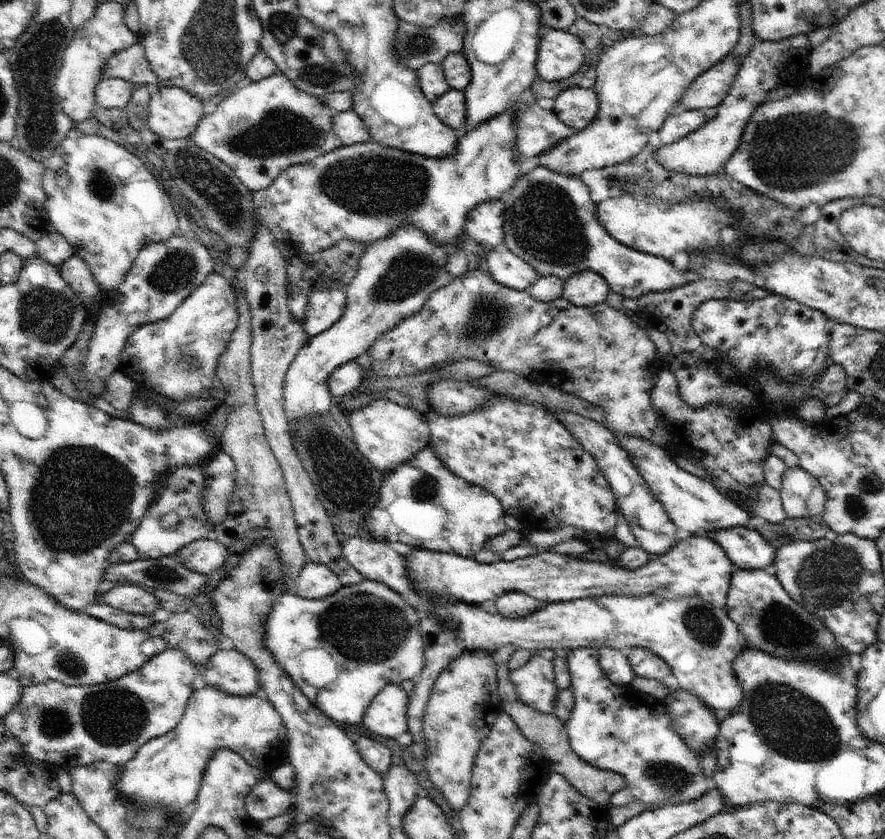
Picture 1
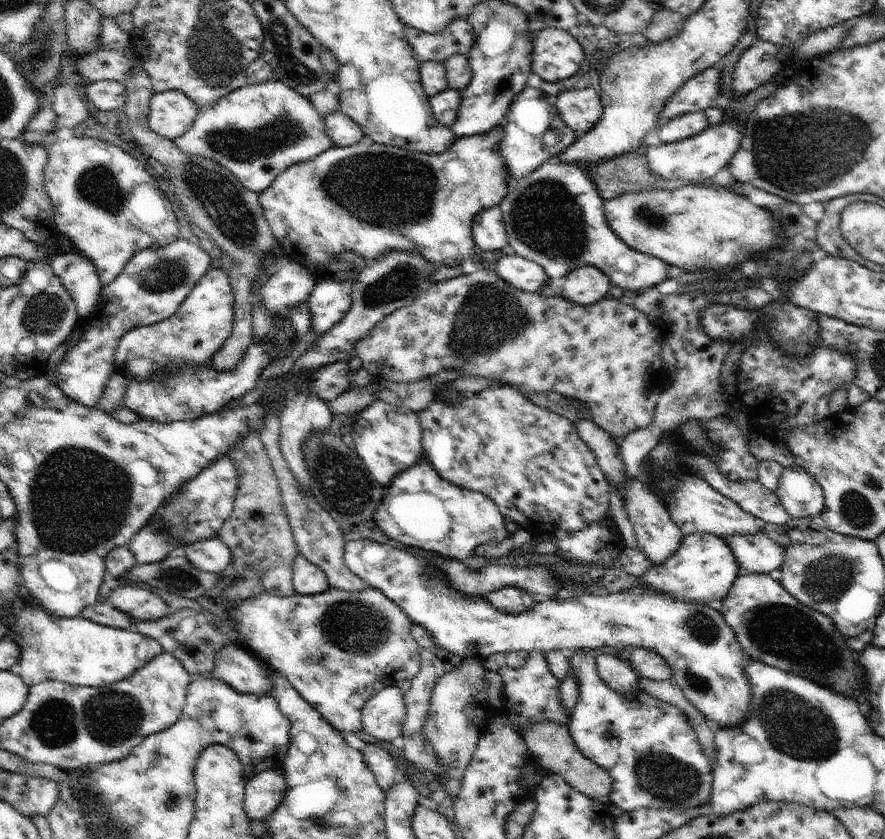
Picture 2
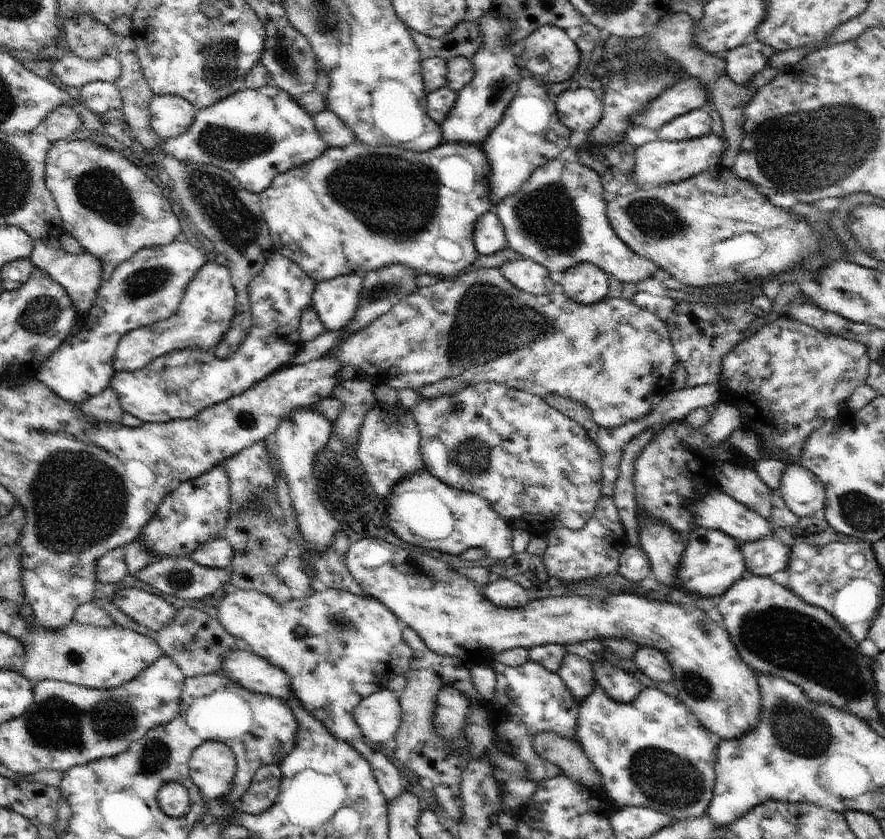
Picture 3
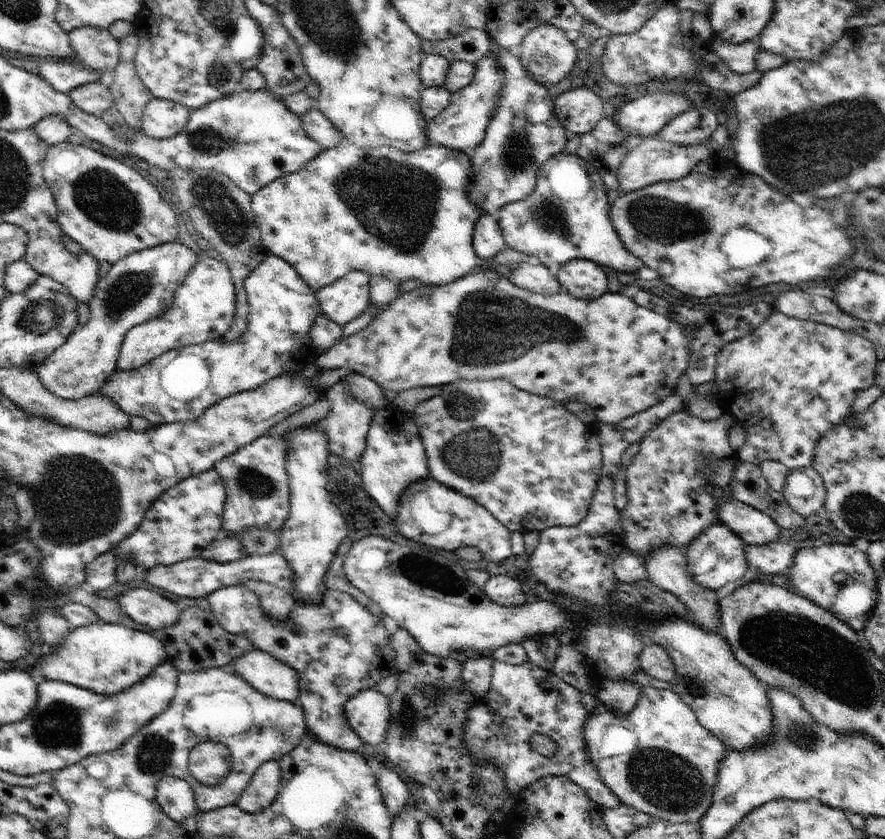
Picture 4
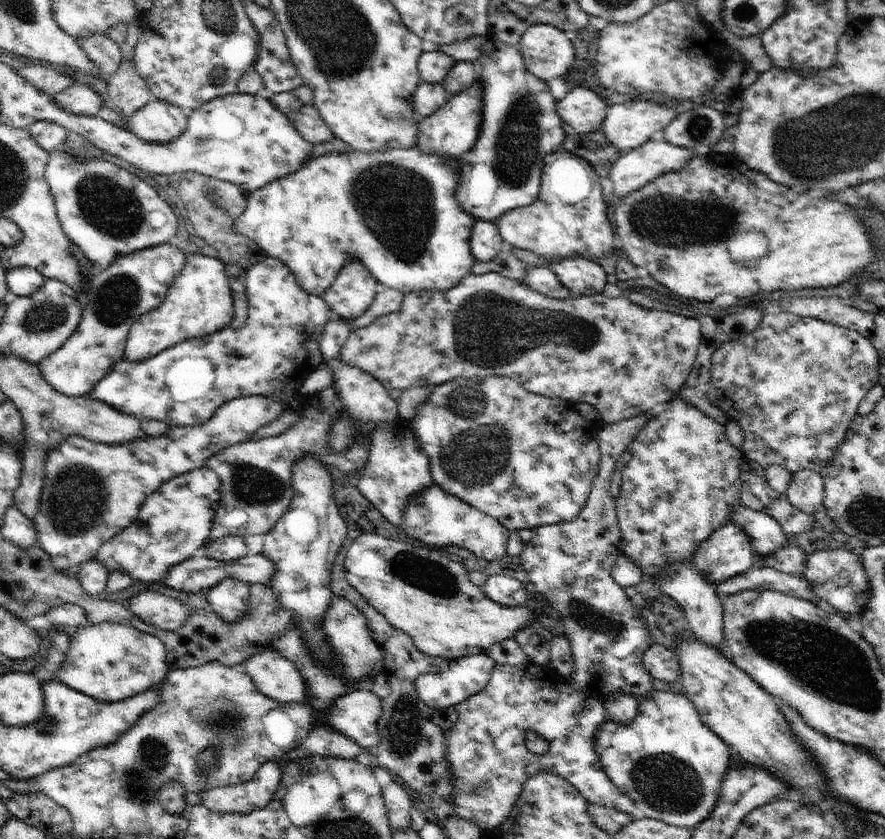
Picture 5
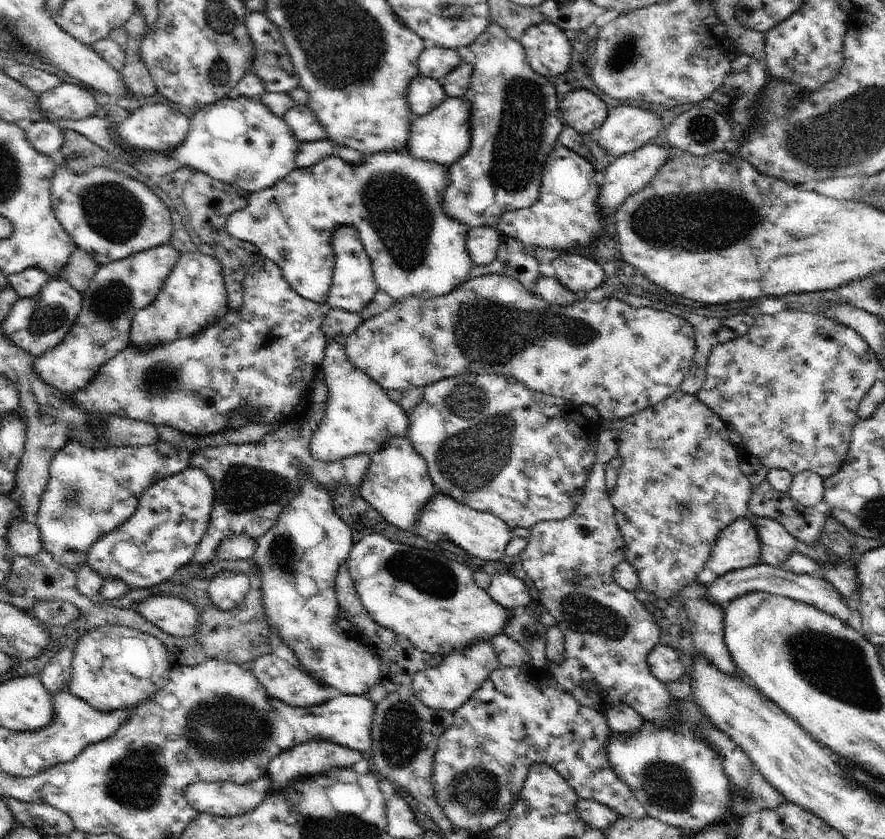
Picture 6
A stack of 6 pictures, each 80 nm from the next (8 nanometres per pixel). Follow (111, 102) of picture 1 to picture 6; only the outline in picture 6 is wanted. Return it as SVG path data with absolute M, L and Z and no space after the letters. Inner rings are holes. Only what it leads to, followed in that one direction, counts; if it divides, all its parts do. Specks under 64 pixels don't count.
M62 83L53 91L39 95L39 107L47 120L80 120L96 115L99 106L92 92L72 83Z

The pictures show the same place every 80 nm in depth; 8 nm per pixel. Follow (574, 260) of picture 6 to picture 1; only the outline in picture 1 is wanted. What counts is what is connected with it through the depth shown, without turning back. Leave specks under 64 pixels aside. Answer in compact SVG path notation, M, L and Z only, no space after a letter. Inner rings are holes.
M590 270L578 272L563 283L561 298L578 307L592 307L605 302L610 292L606 280Z

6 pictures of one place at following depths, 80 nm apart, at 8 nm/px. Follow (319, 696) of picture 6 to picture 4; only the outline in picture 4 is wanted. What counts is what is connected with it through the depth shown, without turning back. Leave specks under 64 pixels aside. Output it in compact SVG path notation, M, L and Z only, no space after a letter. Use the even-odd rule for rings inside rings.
M254 650L232 660L230 670L242 676L252 688L278 701L297 702L300 688L294 668L268 652Z

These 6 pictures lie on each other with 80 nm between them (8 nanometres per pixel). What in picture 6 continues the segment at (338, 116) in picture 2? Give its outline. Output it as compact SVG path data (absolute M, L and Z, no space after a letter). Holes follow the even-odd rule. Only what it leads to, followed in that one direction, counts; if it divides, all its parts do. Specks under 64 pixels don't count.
M308 105L292 107L283 119L289 124L296 138L301 142L321 141L327 138L324 126Z

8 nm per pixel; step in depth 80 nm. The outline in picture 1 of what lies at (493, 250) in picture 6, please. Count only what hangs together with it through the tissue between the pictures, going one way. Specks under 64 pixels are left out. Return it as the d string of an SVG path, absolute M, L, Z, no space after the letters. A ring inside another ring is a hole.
M504 199L478 204L466 218L465 232L478 244L495 249L505 242Z

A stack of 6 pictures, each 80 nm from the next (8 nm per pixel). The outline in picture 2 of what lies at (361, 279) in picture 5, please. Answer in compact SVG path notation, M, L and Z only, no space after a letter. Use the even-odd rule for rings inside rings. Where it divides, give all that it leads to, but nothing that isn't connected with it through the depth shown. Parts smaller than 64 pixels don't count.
M356 279L344 282L322 280L315 284L307 300L312 324L311 337L322 337L350 312L354 302L351 298L354 284Z

